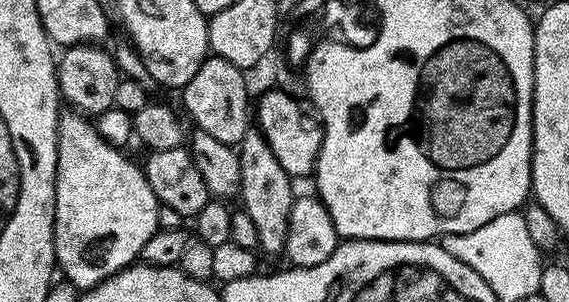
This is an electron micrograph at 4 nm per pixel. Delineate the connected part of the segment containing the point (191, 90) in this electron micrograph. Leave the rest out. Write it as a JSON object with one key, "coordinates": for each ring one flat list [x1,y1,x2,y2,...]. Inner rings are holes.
{"coordinates":[[216,56,206,58,199,72,195,72,180,91,185,101,184,113,193,117,192,125,207,132,207,136,215,136,215,140,236,147,251,128,251,98,249,102,249,86,245,78,246,71,235,68,235,64,227,64,227,60]]}

